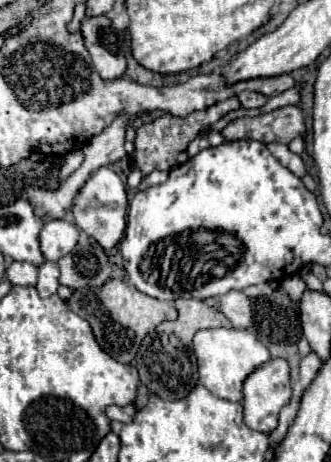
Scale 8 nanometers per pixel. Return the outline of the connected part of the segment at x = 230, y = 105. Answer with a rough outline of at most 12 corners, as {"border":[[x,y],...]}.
{"border":[[236,96],[184,118],[162,114],[136,128],[132,164],[170,170],[176,156],[222,116]]}

